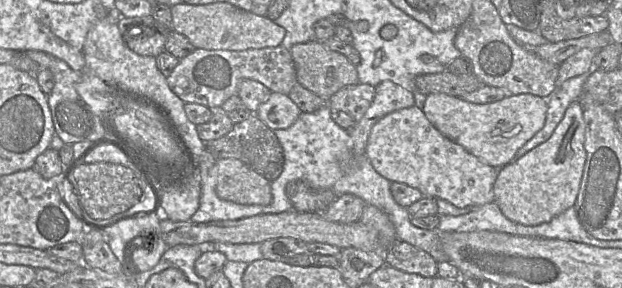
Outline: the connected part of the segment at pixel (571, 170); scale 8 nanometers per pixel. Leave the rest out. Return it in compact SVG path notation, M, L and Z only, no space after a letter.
M579 100L573 101L565 111L551 137L531 149L517 160L497 168L493 186L494 202L509 220L535 226L551 221L554 217L575 205L584 164L585 122Z

